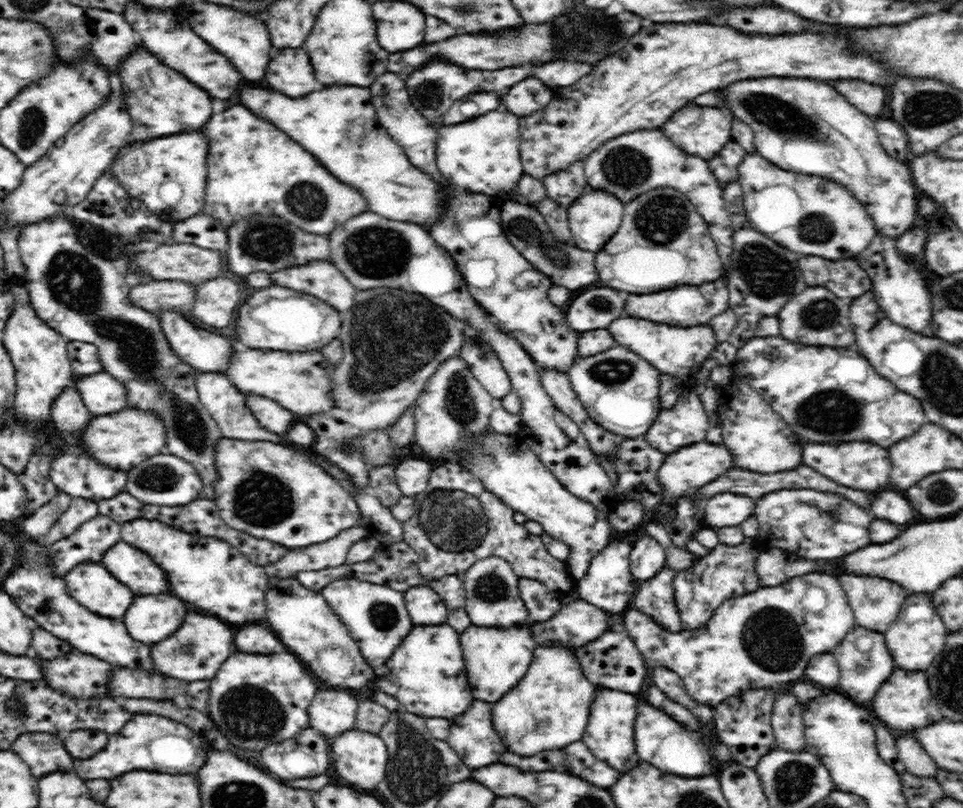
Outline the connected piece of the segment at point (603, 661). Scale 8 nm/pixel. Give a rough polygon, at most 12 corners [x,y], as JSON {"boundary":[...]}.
{"boundary":[[621,629],[574,648],[590,683],[638,696],[650,668]]}

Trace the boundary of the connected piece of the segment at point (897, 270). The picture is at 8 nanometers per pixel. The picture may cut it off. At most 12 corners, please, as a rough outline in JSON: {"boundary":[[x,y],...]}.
{"boundary":[[878,233],[856,260],[892,322],[929,330],[930,294],[896,238]]}

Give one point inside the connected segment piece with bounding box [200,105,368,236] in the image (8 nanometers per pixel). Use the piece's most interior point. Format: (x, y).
(253, 168)

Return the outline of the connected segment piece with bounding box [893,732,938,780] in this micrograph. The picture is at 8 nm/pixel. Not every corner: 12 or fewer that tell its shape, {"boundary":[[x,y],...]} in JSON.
{"boundary":[[894,734],[898,758],[919,778],[937,778],[937,764],[912,738]]}

